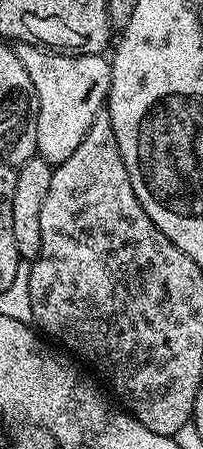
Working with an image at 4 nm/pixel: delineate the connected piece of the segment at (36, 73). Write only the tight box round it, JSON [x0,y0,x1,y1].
[16,42,110,167]

